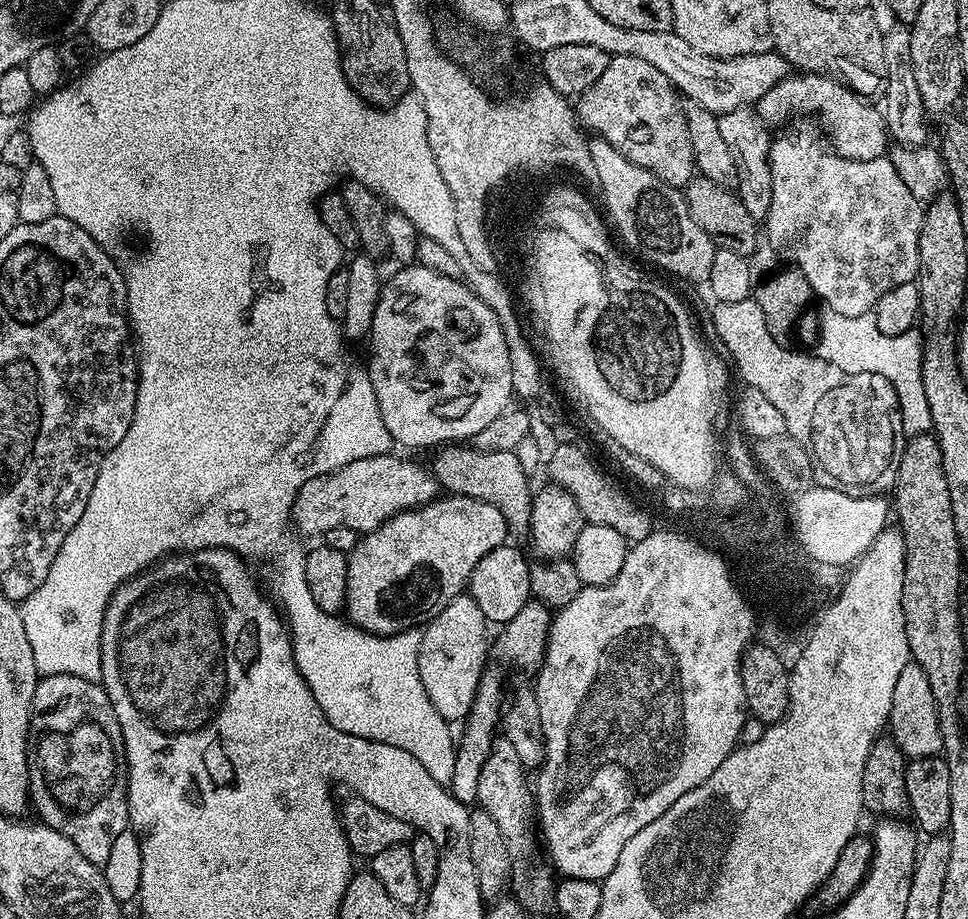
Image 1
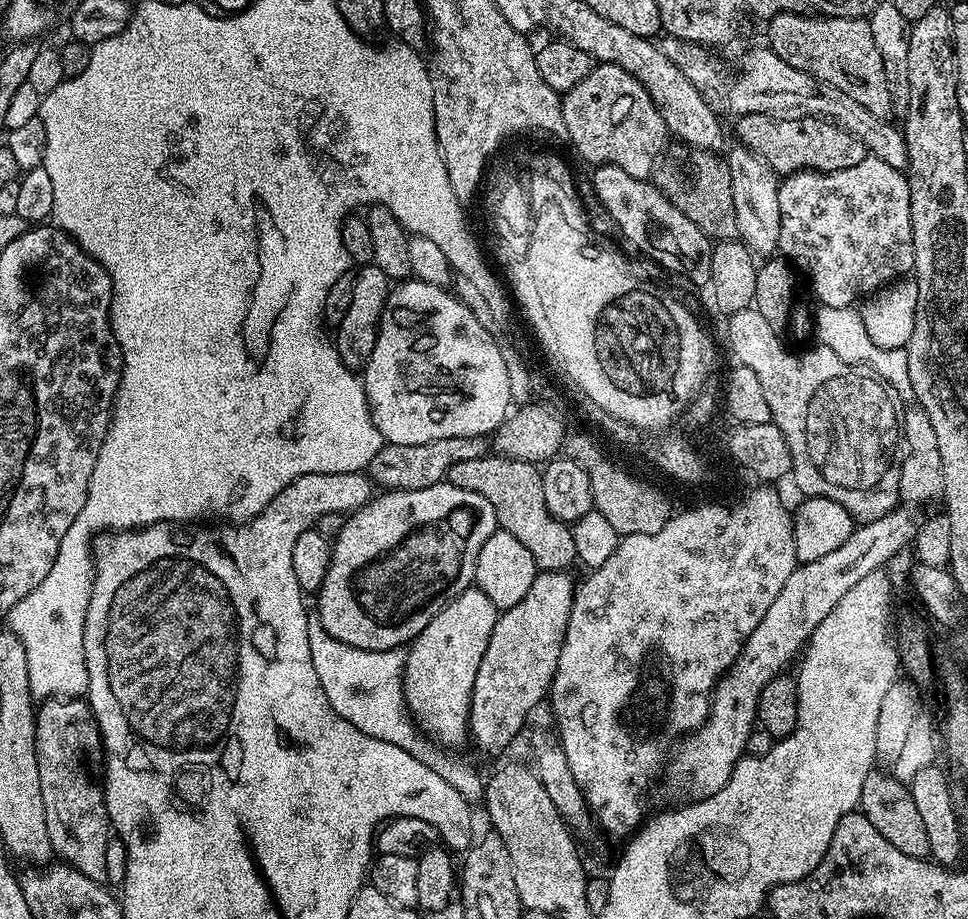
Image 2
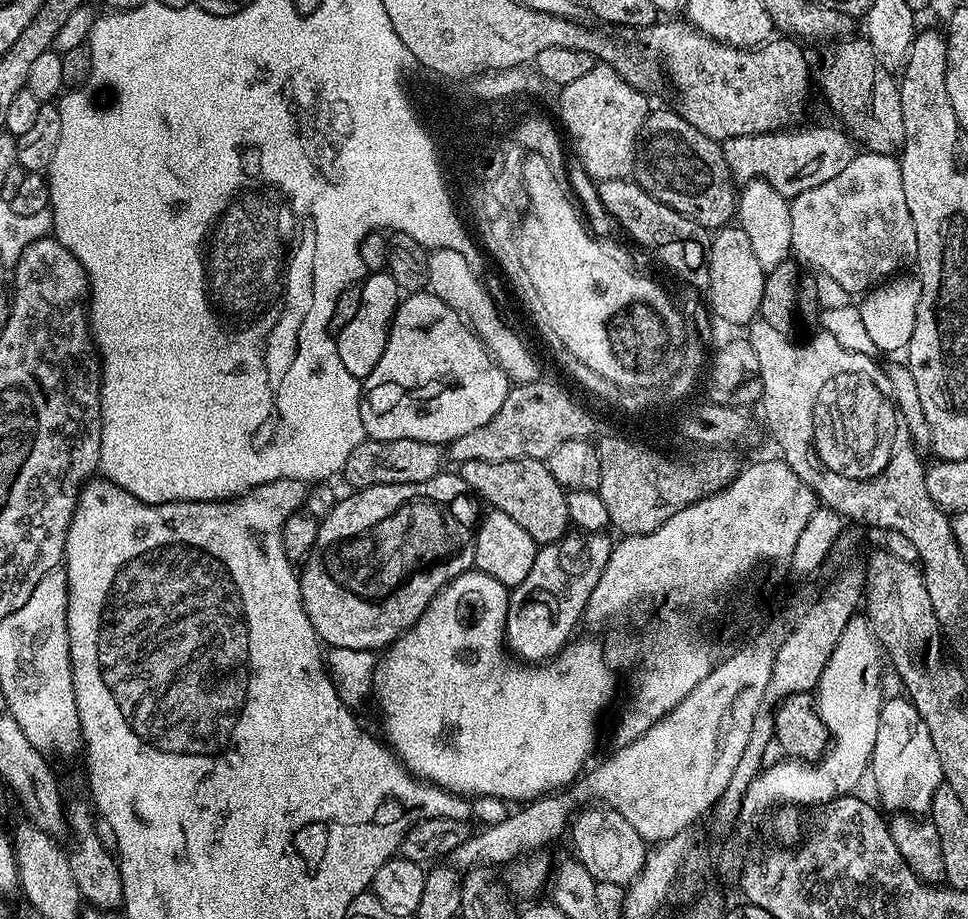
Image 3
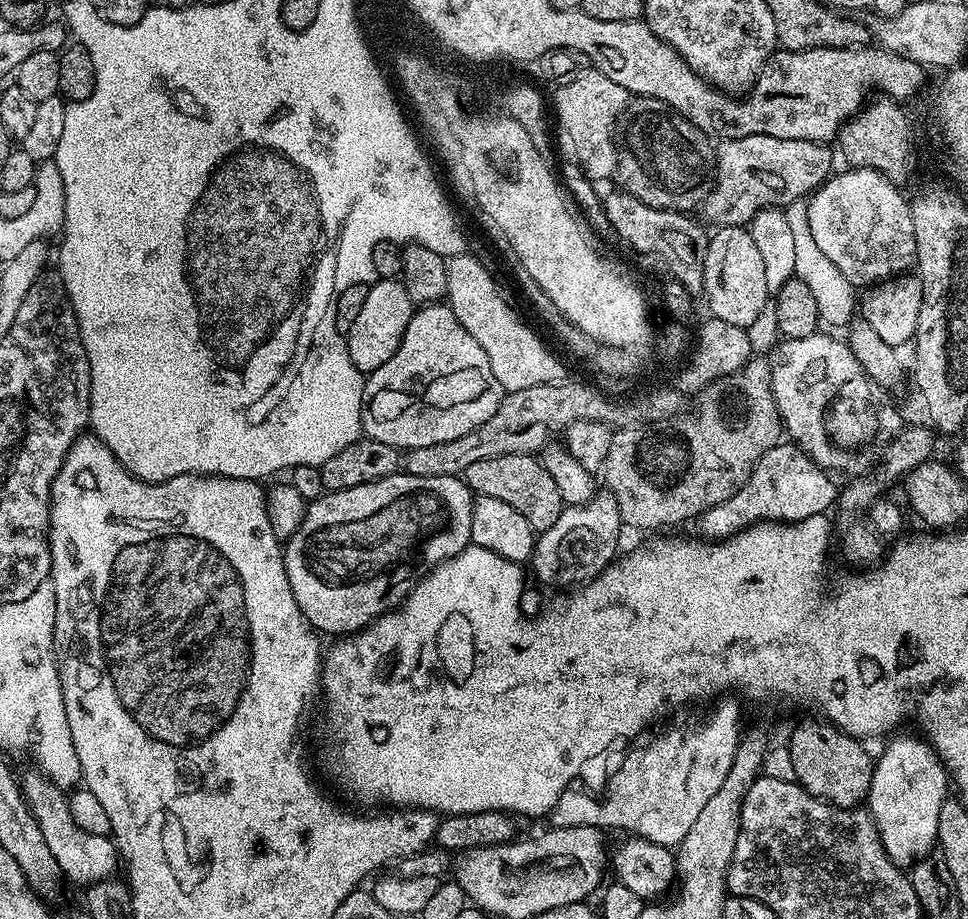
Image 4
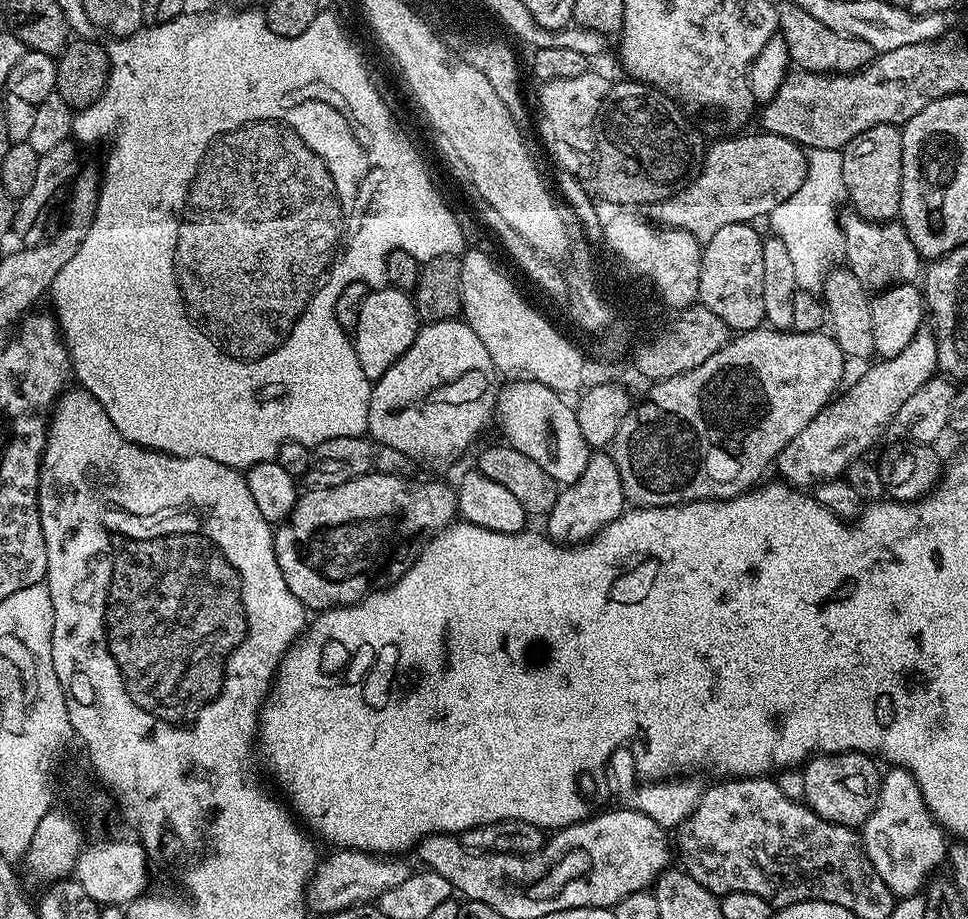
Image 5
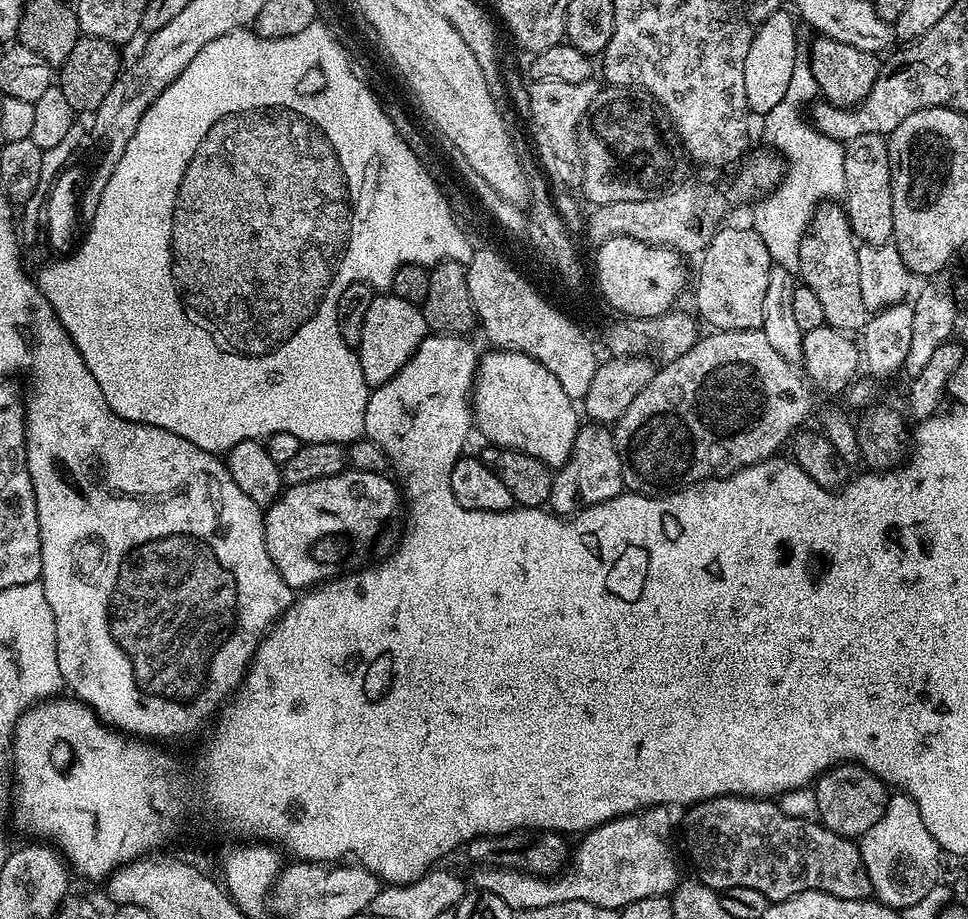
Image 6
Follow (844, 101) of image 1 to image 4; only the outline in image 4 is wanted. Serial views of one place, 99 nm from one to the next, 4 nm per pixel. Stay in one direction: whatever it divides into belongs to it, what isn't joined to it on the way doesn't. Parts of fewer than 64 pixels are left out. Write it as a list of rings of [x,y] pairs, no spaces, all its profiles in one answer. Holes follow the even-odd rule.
[[[751,136],[719,141],[716,148],[716,183],[702,203],[712,226],[739,228],[752,223],[762,208],[783,209],[811,197],[833,175],[831,147],[809,140]]]

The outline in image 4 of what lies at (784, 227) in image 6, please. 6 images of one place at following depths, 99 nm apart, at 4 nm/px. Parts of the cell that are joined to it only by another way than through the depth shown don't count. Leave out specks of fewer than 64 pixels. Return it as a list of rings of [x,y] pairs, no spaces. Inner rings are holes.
[[[804,202],[789,204],[786,208],[790,231],[794,234],[794,270],[795,279],[806,282],[806,286],[814,294],[814,302],[818,302],[818,314],[825,325],[833,324],[840,328],[851,325],[858,312],[858,292],[852,287],[852,283],[818,250],[818,242],[814,242],[814,234],[810,234],[810,222],[808,221],[808,205]]]

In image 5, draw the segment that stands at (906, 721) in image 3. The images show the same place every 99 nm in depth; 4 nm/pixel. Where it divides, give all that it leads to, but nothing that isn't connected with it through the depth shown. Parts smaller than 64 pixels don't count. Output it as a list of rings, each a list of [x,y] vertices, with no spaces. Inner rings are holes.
[[[889,767],[882,776],[878,806],[862,826],[862,843],[874,870],[893,896],[914,896],[927,885],[935,873],[932,871],[943,865],[948,855],[949,845],[944,839],[946,833],[932,817],[916,779],[907,768]]]

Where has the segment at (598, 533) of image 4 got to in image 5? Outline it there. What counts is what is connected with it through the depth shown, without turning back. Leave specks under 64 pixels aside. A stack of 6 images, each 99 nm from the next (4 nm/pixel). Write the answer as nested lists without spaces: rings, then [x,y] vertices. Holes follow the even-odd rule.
[[[604,450],[591,453],[578,482],[561,487],[556,494],[554,506],[546,517],[546,532],[551,539],[564,546],[575,546],[587,542],[610,522],[614,522],[625,511],[626,501],[622,490],[622,478],[611,455]]]

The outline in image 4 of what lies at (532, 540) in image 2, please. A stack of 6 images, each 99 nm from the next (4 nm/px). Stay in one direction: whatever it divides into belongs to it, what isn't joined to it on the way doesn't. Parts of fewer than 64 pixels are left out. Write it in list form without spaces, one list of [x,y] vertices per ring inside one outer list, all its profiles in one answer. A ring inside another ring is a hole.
[[[502,454],[502,458],[481,458],[479,462],[466,466],[462,479],[476,496],[499,498],[514,506],[514,510],[518,510],[518,514],[530,522],[536,534],[550,530],[566,506],[562,494],[558,494],[554,478],[550,478],[550,470],[546,470],[535,455]]]

